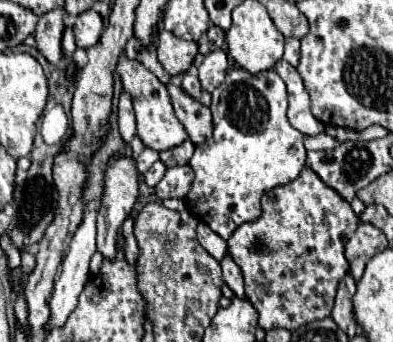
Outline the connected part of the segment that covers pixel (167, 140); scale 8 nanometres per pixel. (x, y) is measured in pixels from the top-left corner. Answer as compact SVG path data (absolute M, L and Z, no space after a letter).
M124 54L118 60L116 72L122 76L124 92L132 98L136 122L138 122L138 138L144 142L144 146L148 146L156 152L162 152L162 150L176 148L178 144L182 144L188 138L188 134L186 134L184 126L178 122L178 118L174 116L166 86L142 62L128 60Z

